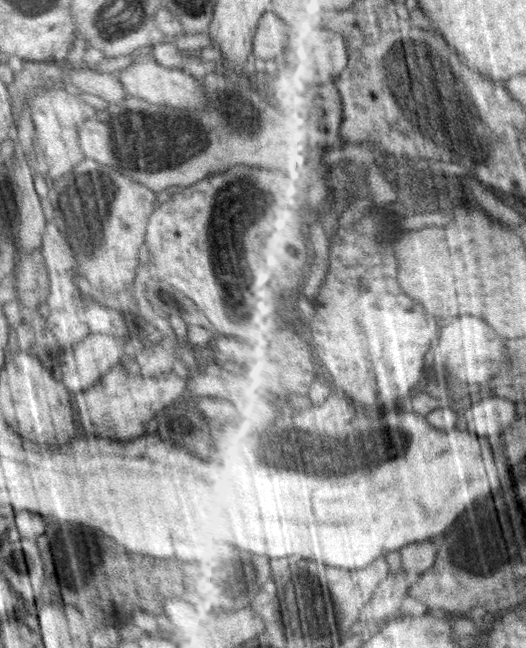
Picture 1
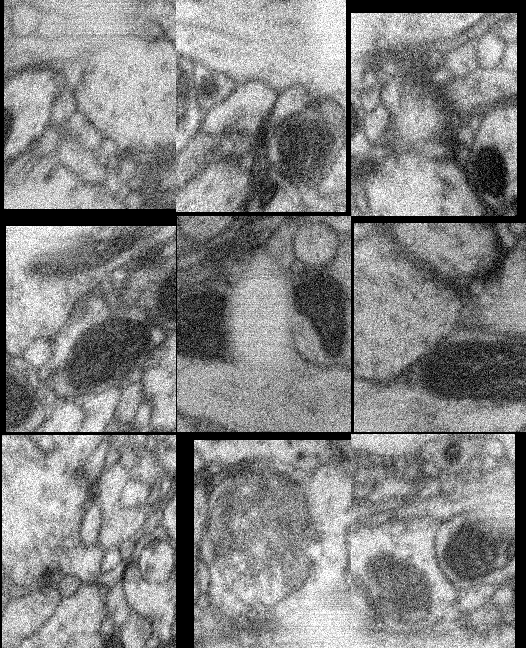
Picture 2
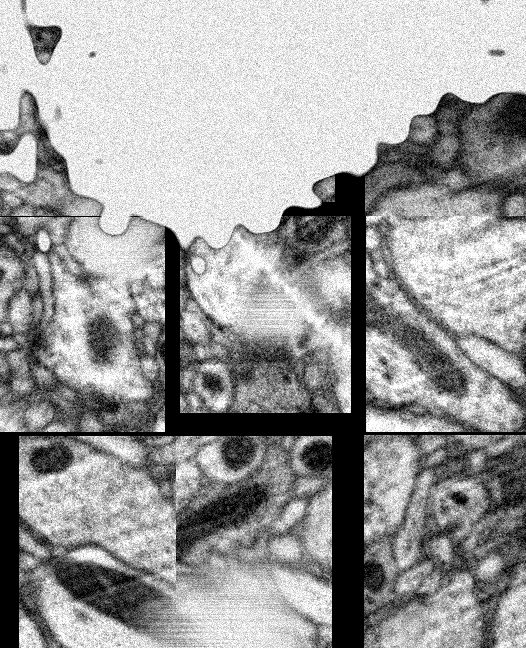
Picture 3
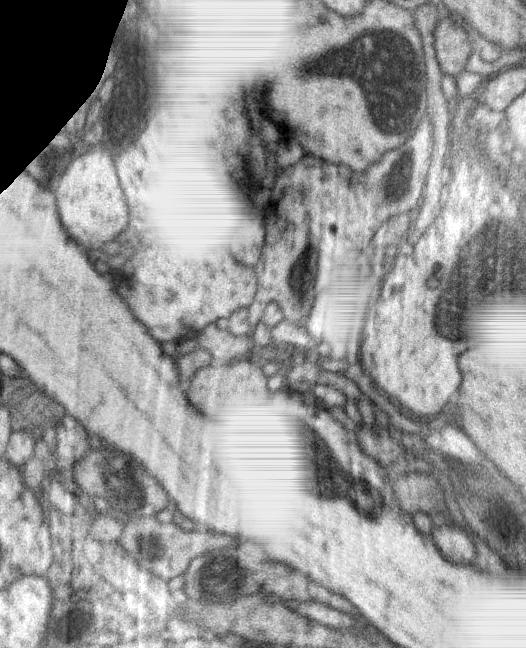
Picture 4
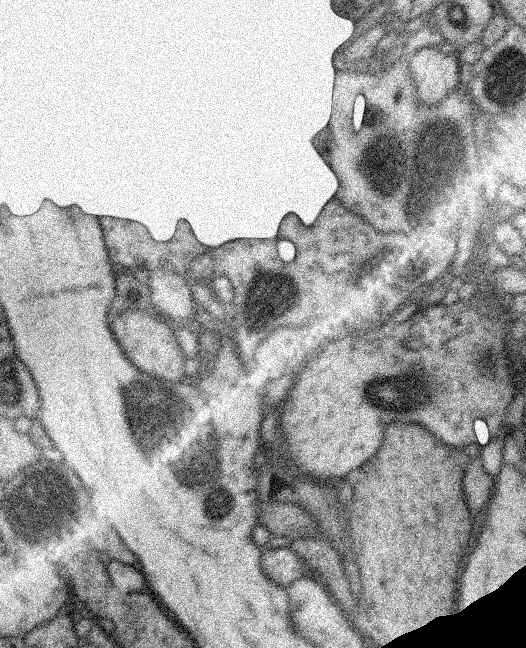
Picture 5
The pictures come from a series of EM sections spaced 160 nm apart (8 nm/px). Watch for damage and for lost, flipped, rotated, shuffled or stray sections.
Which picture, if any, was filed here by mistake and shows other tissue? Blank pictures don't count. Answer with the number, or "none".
2

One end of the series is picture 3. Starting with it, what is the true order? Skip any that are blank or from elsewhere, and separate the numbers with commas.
3, 1, 5, 4

